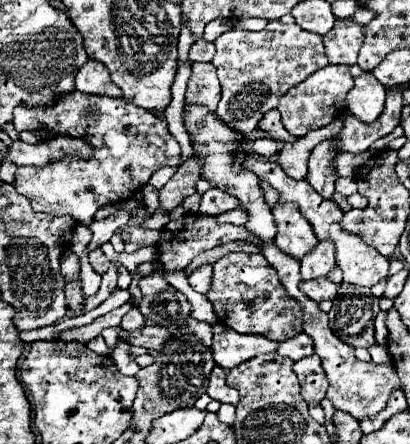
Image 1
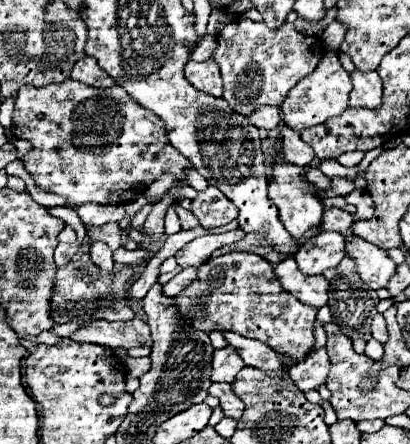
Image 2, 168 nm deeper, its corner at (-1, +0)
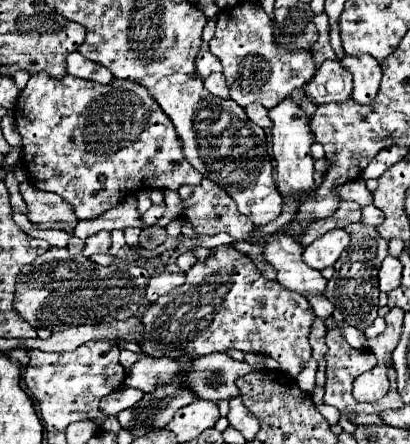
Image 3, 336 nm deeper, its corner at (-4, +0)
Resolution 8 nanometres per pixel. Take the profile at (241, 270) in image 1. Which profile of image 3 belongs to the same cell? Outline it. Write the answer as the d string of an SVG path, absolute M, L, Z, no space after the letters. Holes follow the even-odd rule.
M219 246L213 250L213 254L203 260L195 262L185 272L185 284L171 290L171 294L165 294L163 298L157 298L145 312L143 312L143 342L141 352L151 358L179 358L179 356L207 356L213 352L227 352L231 348L241 352L253 352L253 354L265 354L275 358L281 364L281 370L295 378L301 372L303 362L311 358L311 346L309 346L309 330L313 324L313 310L309 302L291 290L285 290L279 286L279 282L269 282L263 278L263 274L255 268L255 264L241 252L237 252L233 246Z

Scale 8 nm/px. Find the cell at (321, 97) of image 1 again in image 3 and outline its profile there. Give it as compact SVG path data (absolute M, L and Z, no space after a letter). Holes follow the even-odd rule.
M327 60L317 70L315 78L307 82L305 94L317 104L329 104L351 98L351 88L351 74L339 64L339 60Z

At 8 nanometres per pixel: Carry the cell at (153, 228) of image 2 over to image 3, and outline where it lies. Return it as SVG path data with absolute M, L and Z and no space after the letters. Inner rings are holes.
M149 226L149 228L143 228L143 230L141 230L139 246L145 248L145 250L153 250L153 248L157 248L159 244L163 244L165 240L167 240L167 232L165 232L165 228Z

